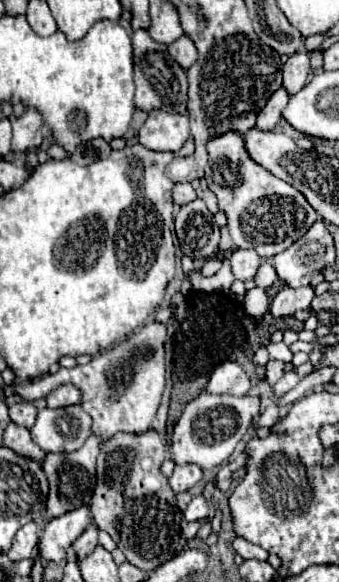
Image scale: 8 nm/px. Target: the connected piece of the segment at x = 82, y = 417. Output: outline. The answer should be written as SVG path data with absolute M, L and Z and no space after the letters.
M81 405L41 409L31 429L31 439L45 453L77 451L91 435L91 417Z

